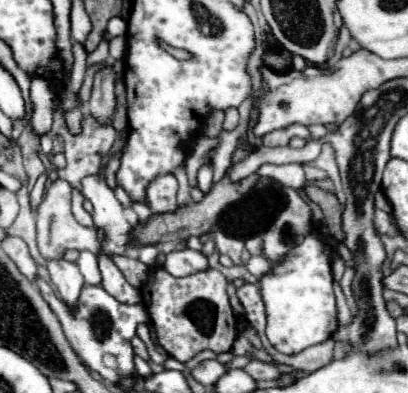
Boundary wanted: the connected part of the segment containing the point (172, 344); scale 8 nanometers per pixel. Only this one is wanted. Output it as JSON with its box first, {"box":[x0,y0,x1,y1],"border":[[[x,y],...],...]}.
{"box":[140,267,236,363],"border":[[[164,267],[152,269],[146,281],[146,287],[140,289],[142,303],[150,315],[150,321],[156,329],[158,345],[168,351],[170,357],[186,363],[204,349],[218,353],[230,351],[236,339],[236,315],[232,313],[226,277],[216,271],[200,271],[188,277],[172,277]]]}

